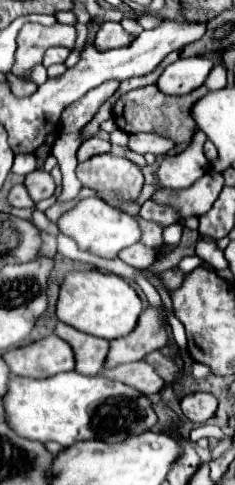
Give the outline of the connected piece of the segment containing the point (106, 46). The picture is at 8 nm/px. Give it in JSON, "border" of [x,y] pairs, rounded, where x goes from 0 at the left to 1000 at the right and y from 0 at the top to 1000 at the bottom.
{"border":[[[443,45],[426,66],[409,70],[409,95],[426,103],[477,103],[562,91],[562,74],[502,45]]]}

